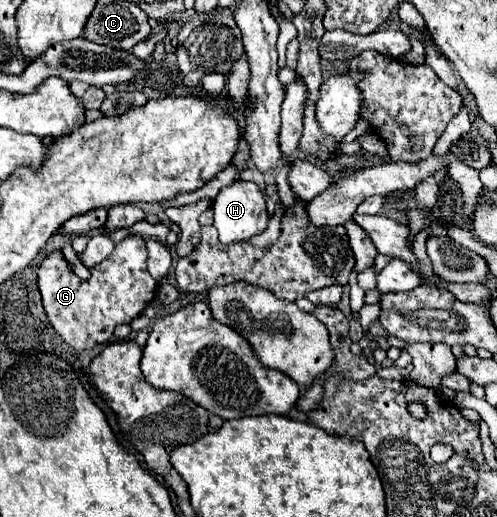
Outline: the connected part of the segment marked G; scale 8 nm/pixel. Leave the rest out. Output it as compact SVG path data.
M127 236L121 240L113 254L95 264L85 284L73 270L61 251L49 252L37 270L37 286L41 292L43 308L53 330L75 350L87 350L111 340L115 326L131 324L155 298L157 282L147 272L147 248L141 236Z

